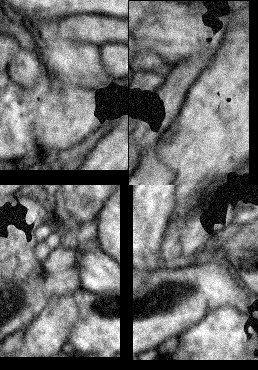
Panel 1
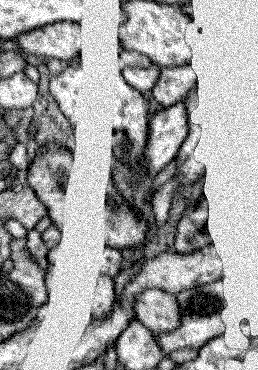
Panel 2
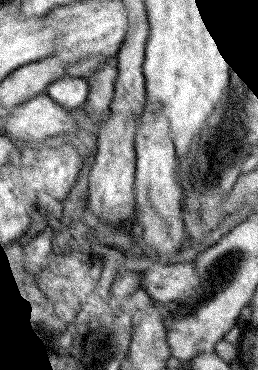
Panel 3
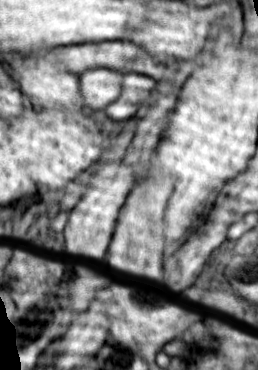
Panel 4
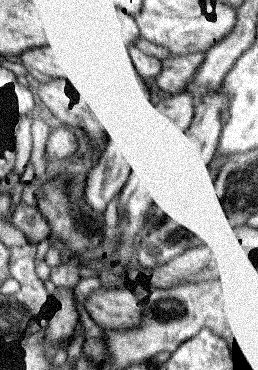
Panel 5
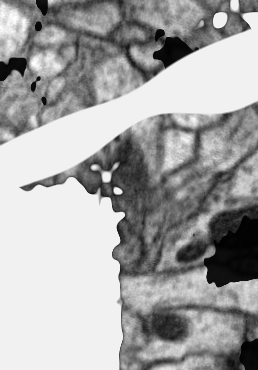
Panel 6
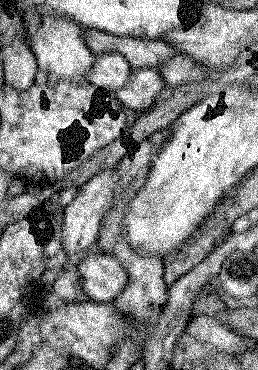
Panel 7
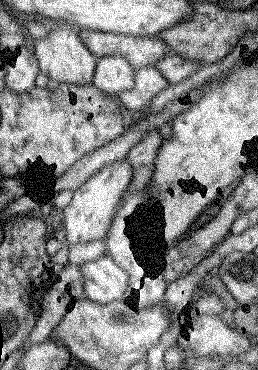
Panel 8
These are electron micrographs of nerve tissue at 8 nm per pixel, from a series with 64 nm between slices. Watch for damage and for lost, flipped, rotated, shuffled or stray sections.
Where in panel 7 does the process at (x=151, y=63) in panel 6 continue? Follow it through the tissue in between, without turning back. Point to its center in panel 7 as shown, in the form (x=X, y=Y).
(x=111, y=70)

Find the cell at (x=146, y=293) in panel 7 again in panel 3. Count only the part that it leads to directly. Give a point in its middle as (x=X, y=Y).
(x=159, y=193)

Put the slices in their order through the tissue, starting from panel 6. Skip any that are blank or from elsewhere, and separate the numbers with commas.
6, 2, 5, 3, 1, 4, 8, 7

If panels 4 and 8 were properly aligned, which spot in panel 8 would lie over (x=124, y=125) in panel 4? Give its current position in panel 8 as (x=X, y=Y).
(x=138, y=115)

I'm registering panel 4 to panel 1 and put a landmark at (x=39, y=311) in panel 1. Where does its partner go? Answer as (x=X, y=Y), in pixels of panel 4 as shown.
(x=78, y=309)

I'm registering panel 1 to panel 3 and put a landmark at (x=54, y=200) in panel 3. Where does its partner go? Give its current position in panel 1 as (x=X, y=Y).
(x=56, y=145)

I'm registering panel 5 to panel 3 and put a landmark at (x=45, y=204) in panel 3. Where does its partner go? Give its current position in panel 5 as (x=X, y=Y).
(x=33, y=168)

